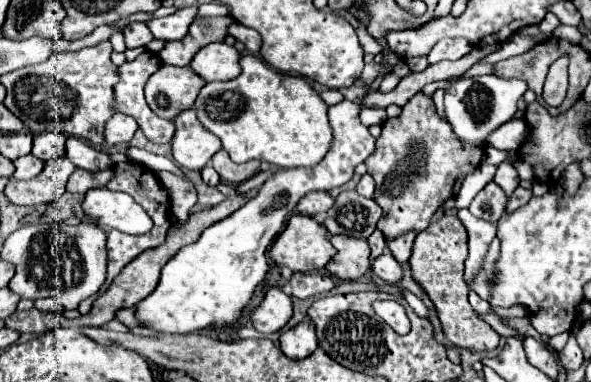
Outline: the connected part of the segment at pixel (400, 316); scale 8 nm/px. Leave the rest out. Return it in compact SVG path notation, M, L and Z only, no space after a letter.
M377 300L373 302L373 310L397 332L397 334L407 334L409 332L409 318L405 314L405 308L399 302L389 302L389 300Z

